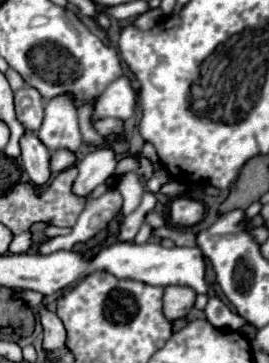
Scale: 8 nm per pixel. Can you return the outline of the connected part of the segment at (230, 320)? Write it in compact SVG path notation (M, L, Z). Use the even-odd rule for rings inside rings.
M211 296L209 298L209 302L207 302L207 306L205 306L205 316L207 316L207 320L213 324L213 326L217 326L217 328L221 328L221 330L239 330L239 328L243 328L247 322L245 322L245 318L241 318L237 312L233 312L221 298L217 298L217 296Z

